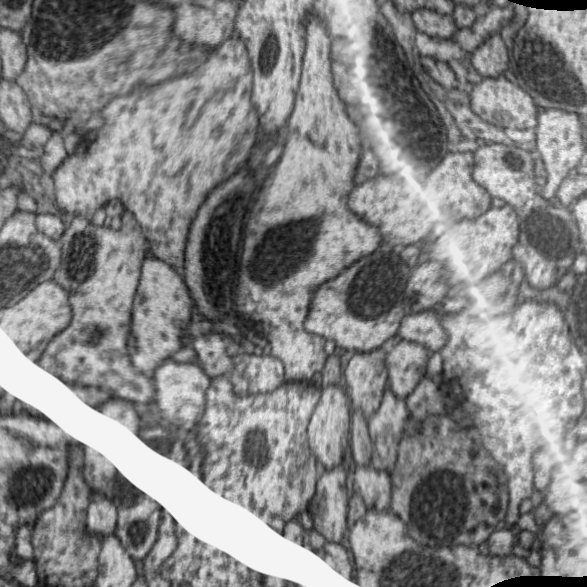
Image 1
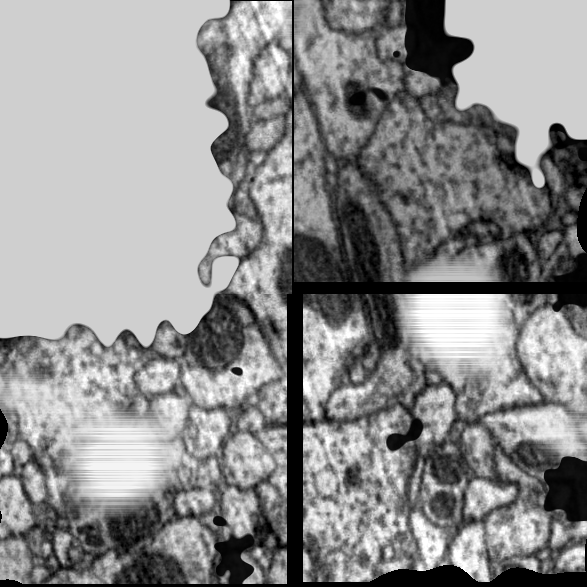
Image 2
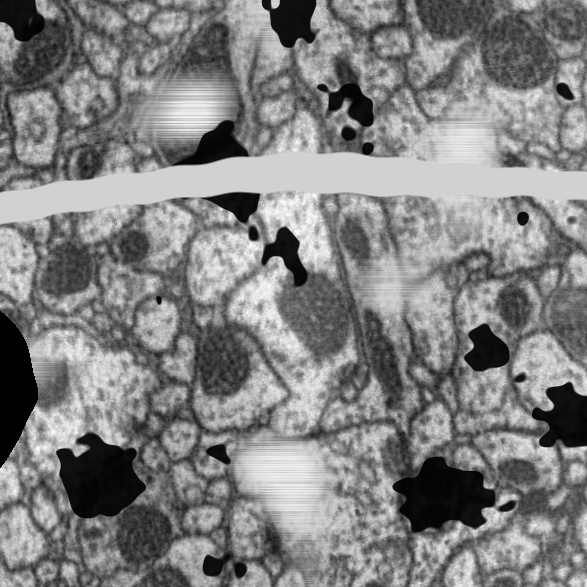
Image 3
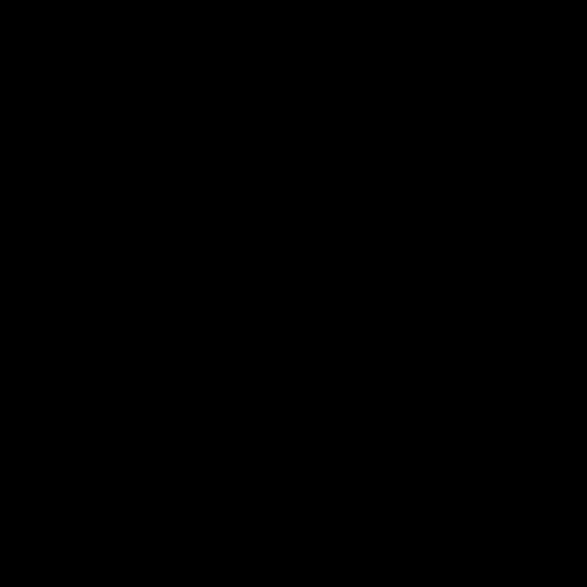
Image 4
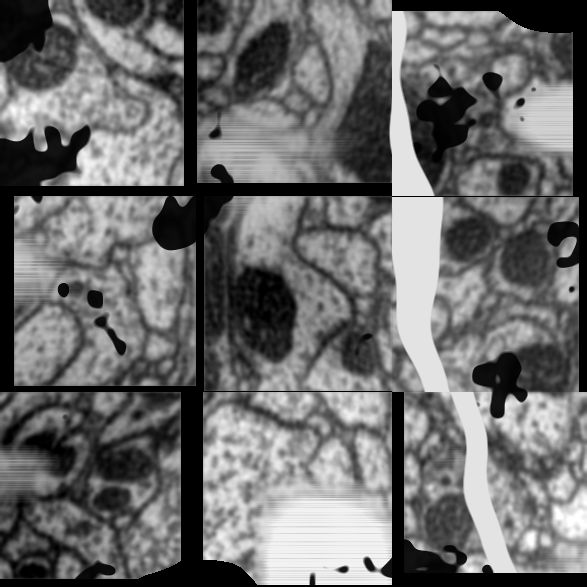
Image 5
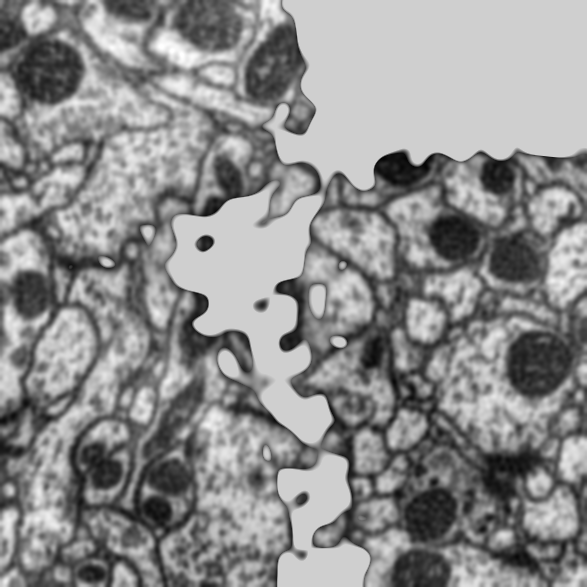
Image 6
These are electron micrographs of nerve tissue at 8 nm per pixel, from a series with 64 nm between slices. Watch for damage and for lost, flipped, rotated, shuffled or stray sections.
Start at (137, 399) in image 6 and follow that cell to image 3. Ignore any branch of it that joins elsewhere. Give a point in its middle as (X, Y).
(433, 428)

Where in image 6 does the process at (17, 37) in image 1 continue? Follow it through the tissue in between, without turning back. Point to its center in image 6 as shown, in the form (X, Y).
(3, 101)

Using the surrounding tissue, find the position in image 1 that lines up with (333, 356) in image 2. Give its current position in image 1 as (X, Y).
(276, 324)

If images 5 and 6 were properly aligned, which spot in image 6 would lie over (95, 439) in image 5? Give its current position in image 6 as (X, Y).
(137, 449)

